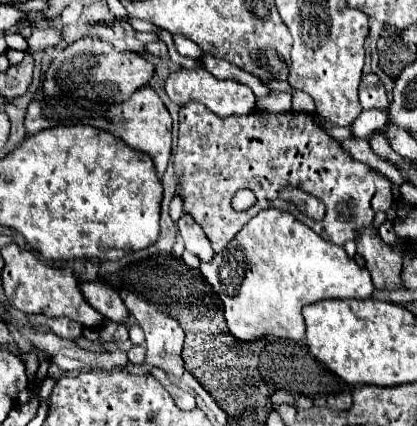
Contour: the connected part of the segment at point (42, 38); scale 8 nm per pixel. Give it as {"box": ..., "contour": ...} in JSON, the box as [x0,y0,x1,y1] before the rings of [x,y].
{"box":[25,28,61,56],"contour":[[[35,28],[33,34],[27,38],[27,48],[25,54],[29,56],[37,56],[39,52],[43,52],[45,48],[55,46],[61,40],[61,32],[55,28]]]}

